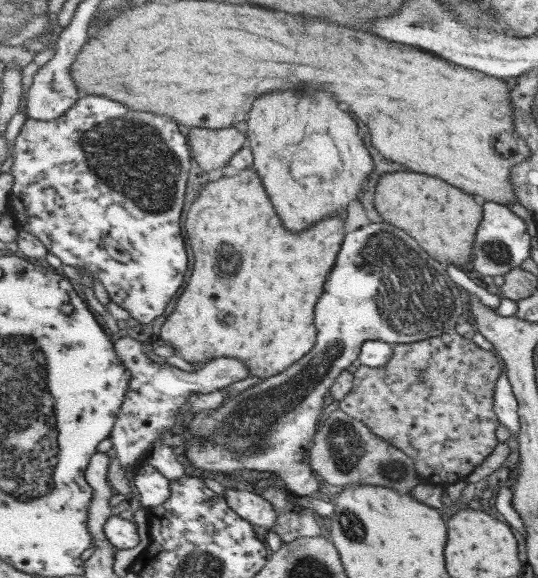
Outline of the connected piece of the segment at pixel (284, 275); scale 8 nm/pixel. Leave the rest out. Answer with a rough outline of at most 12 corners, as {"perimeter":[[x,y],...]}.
{"perimeter":[[254,169],[185,219],[158,336],[258,381],[317,345],[344,218],[286,232]]}

